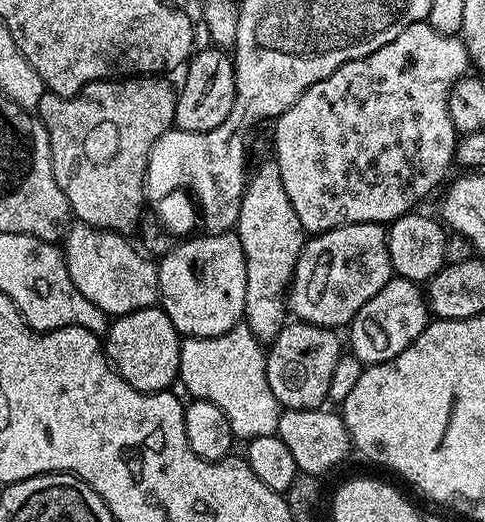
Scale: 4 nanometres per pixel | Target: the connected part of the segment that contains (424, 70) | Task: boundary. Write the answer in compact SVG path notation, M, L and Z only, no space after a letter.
M422 20L406 27L406 31L402 31L398 39L390 39L386 47L378 47L378 51L362 59L342 63L338 71L314 83L314 87L310 87L301 95L298 103L294 103L294 107L287 109L281 117L275 118L276 130L272 133L272 141L276 144L274 160L282 175L282 187L286 187L286 195L290 195L290 207L294 207L294 215L298 215L298 223L302 223L305 234L330 231L344 224L391 223L403 213L413 212L419 206L416 204L447 175L448 168L453 168L458 134L450 117L448 96L454 83L465 76L469 69L468 48L463 40L459 36L451 37L444 35L442 31L434 31L434 27L430 27L427 20Z

